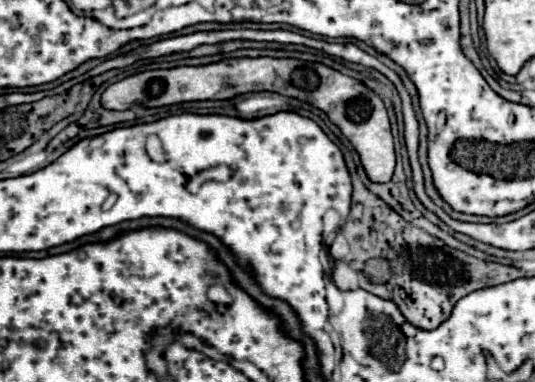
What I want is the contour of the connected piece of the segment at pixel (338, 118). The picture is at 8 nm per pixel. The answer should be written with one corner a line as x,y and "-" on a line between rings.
228,58
206,66
146,70
110,84
102,94
102,106
108,110
128,110
134,104
152,108
194,100
228,100
244,92
260,90
292,96
324,110
360,154
368,178
372,182
390,182
396,155
384,102
362,82
318,62
302,62
294,58

